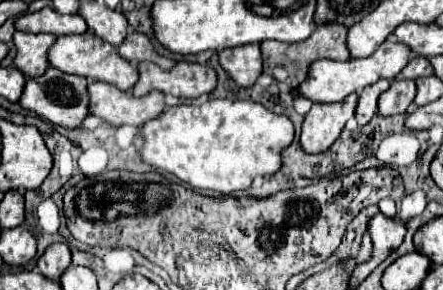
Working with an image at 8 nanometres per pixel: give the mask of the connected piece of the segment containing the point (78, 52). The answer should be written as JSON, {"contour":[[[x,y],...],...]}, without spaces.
{"contour":[[[87,31],[85,35],[65,35],[59,37],[57,43],[53,45],[53,51],[49,51],[49,63],[55,69],[61,69],[63,73],[73,73],[73,75],[83,75],[93,81],[105,81],[111,85],[117,85],[119,89],[129,91],[137,83],[137,65],[121,59],[117,49],[101,39],[97,39],[95,33]]]}

